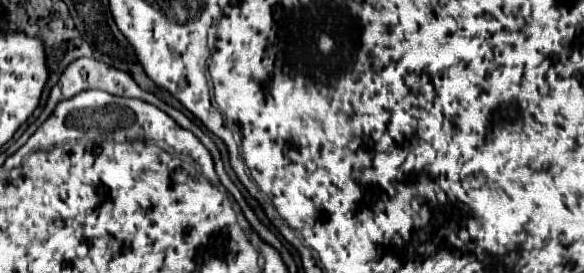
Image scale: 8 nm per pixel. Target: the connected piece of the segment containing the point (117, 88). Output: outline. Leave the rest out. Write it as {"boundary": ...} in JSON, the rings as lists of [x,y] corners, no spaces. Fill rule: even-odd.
{"boundary":[[[80,57],[80,59],[74,59],[64,71],[62,71],[62,75],[60,75],[60,81],[52,87],[52,91],[50,91],[50,97],[48,97],[48,103],[46,103],[46,107],[42,109],[42,113],[40,113],[40,117],[32,123],[32,125],[40,125],[52,111],[54,111],[54,107],[56,107],[56,103],[58,101],[62,101],[62,99],[68,99],[70,95],[76,95],[78,91],[86,91],[86,89],[102,89],[102,91],[108,91],[108,93],[112,93],[112,95],[122,95],[122,97],[138,97],[138,99],[144,99],[144,101],[148,101],[148,103],[154,103],[156,107],[160,107],[162,111],[166,111],[170,117],[174,117],[180,125],[184,125],[184,127],[188,127],[194,135],[198,135],[204,143],[210,143],[210,137],[204,133],[204,129],[200,127],[200,125],[196,125],[192,119],[188,119],[182,111],[178,111],[178,109],[174,109],[174,107],[170,107],[168,103],[164,103],[164,101],[160,101],[154,93],[148,93],[148,91],[144,91],[144,89],[140,89],[138,85],[136,85],[136,81],[134,79],[130,79],[130,75],[126,73],[126,71],[120,71],[120,69],[116,69],[116,67],[110,67],[110,65],[106,65],[106,63],[102,63],[102,61],[96,61],[94,57]]]}

